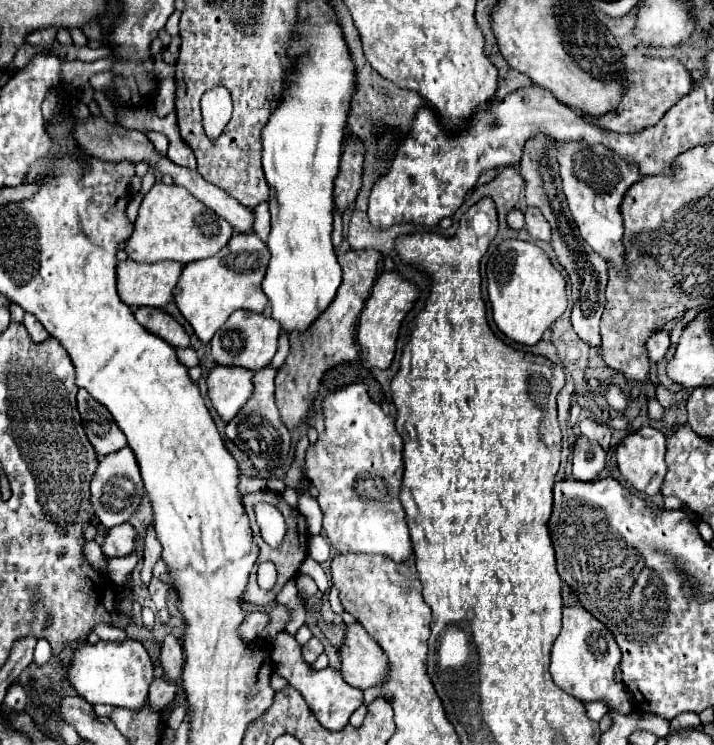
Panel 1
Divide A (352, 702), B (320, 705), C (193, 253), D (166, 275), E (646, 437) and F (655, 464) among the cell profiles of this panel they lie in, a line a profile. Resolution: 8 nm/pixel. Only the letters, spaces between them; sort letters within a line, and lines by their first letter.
A B
C
D
E F

